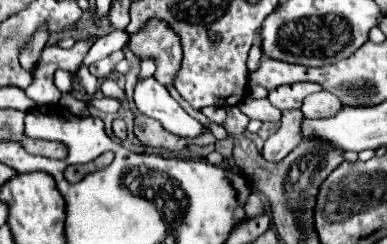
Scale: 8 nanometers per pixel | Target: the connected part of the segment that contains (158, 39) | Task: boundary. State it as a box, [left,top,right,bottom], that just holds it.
[129,18,181,86]

